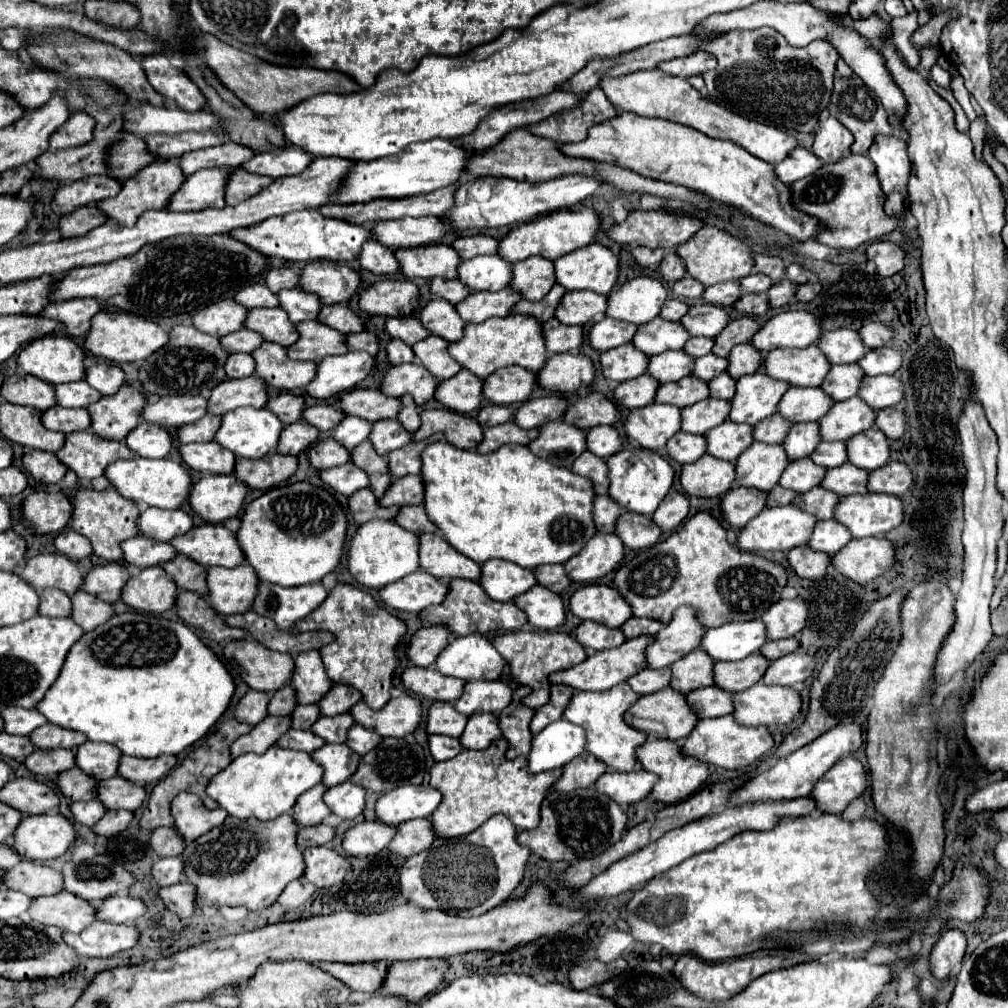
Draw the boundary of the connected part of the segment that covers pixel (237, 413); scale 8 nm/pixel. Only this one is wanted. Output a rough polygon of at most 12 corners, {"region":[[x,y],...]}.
{"region":[[269,409],[223,415],[215,441],[237,457],[277,449],[285,425]]}

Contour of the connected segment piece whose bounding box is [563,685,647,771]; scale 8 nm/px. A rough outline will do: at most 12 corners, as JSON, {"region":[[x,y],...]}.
{"region":[[629,685],[576,691],[563,717],[609,769],[637,769],[647,733],[623,715]]}

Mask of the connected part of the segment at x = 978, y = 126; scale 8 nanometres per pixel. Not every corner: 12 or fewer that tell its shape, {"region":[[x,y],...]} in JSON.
{"region":[[985,116],[970,124],[969,135],[977,159],[982,160],[985,140]]}

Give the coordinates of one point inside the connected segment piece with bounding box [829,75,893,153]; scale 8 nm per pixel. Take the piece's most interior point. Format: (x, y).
(856, 106)

